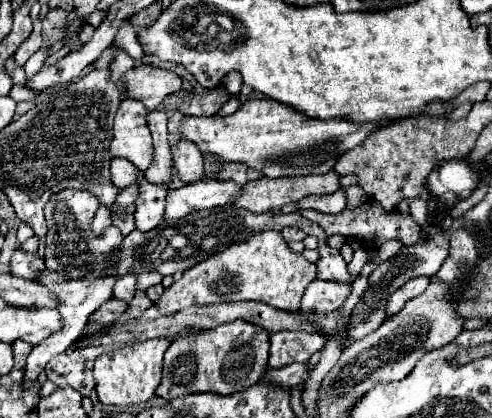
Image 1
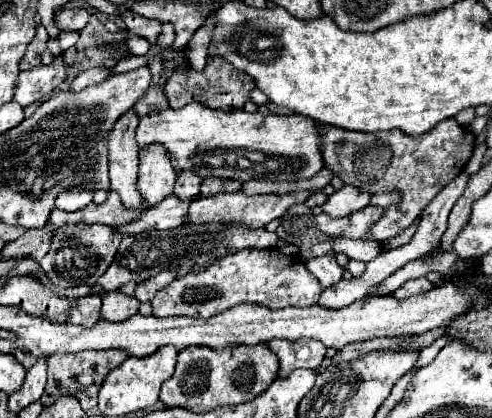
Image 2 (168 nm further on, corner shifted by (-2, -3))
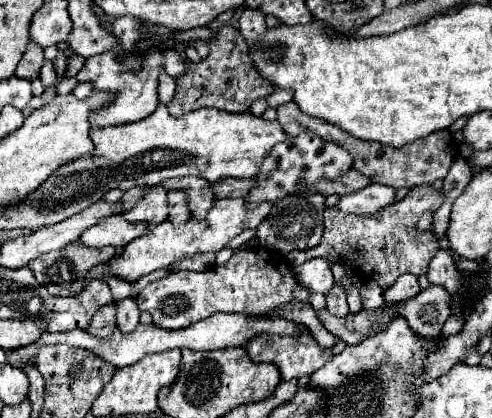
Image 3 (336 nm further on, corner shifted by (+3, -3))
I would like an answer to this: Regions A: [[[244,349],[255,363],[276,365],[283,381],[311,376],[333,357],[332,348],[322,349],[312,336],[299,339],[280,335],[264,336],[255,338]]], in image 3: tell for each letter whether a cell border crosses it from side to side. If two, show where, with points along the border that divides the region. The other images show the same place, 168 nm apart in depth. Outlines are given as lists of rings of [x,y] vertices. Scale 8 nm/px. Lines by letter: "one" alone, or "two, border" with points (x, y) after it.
A: one

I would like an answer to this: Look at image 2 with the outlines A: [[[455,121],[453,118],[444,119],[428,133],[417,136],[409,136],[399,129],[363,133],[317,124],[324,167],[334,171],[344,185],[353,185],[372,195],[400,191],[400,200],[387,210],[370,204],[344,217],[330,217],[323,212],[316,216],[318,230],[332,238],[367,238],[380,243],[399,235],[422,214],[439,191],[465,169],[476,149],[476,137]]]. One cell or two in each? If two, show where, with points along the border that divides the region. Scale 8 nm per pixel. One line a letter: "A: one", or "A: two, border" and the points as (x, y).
A: two, border (384, 210), (379, 220), (370, 229), (367, 237)

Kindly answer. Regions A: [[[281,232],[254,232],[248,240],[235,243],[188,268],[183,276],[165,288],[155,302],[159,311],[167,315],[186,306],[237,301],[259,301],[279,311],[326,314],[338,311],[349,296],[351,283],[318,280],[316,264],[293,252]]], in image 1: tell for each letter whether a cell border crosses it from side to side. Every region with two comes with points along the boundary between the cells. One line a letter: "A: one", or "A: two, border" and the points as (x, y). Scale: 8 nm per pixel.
A: two, border (316, 279), (313, 279), (300, 295), (298, 311)

